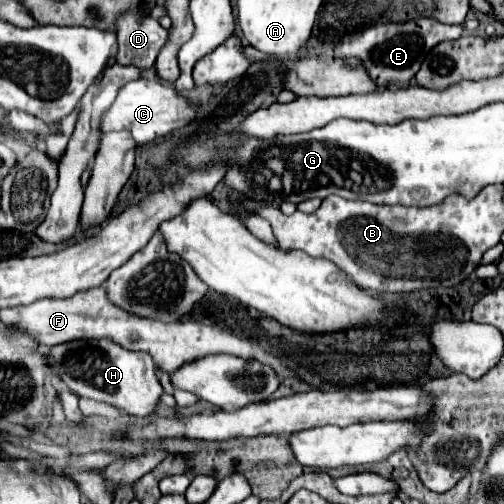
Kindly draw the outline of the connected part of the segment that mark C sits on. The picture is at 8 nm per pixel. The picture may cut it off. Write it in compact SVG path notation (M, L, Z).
M138 78L128 82L120 88L114 104L102 114L100 118L100 134L112 132L112 130L128 130L134 138L134 142L148 144L160 136L166 136L168 132L182 128L194 120L194 106L188 104L182 96L176 94L176 90L168 84Z

